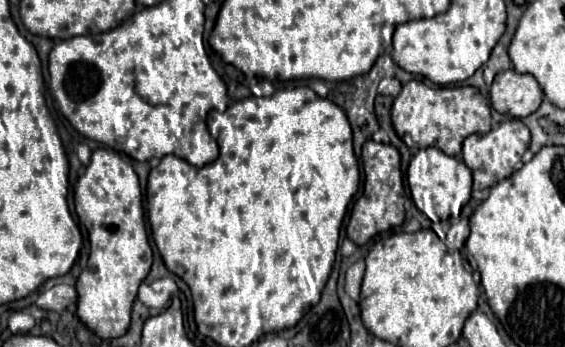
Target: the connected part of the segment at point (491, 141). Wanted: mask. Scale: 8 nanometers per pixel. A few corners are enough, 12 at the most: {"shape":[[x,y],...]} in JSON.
{"shape":[[507,120],[463,142],[473,188],[509,178],[529,148],[529,128]]}

